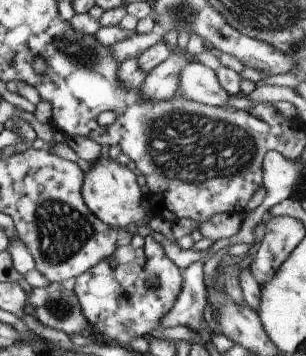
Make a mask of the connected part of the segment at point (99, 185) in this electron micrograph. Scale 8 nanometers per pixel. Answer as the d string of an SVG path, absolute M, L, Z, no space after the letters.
M98 156L90 162L92 165L88 171L83 172L84 180L82 182L82 198L86 206L102 221L112 228L136 229L142 226L148 220L148 210L142 208L142 198L144 194L140 191L137 183L139 178L134 172L130 171L126 165L122 165L113 158L103 158Z

